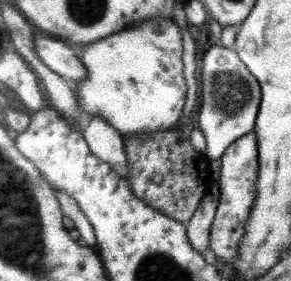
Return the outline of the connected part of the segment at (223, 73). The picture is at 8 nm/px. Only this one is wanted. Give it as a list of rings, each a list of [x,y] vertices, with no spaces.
[[[212,45],[210,50],[206,50],[202,64],[202,103],[196,120],[196,129],[203,132],[206,139],[206,154],[204,161],[219,160],[236,139],[255,130],[256,117],[261,101],[261,88],[259,81],[252,76],[247,66],[240,60],[234,49],[219,45]]]

